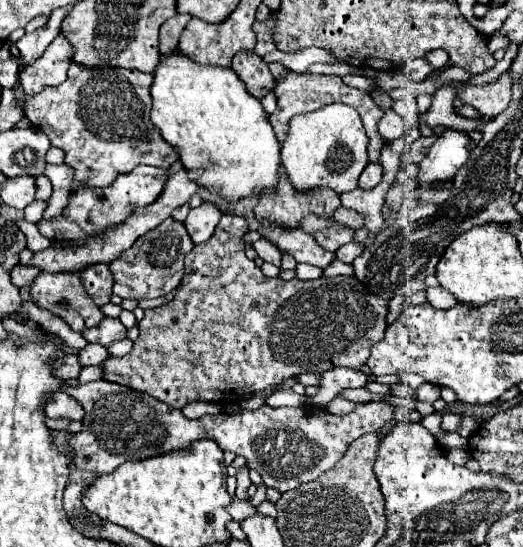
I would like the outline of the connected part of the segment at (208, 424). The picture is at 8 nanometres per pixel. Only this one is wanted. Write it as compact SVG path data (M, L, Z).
M104 379L86 383L86 385L80 385L80 387L64 385L62 391L68 393L70 397L74 397L84 409L84 419L82 419L84 429L74 433L68 439L66 447L72 455L72 463L82 471L94 473L94 477L112 473L116 467L120 467L126 461L142 461L142 459L156 457L156 455L162 455L162 453L188 451L190 449L188 445L194 443L194 441L214 439L222 451L232 451L234 455L242 455L246 459L248 469L258 471L260 477L264 479L264 485L272 487L280 493L296 489L300 483L314 481L324 471L330 471L344 457L344 453L346 453L346 449L350 447L352 441L356 441L358 437L362 437L366 433L380 431L388 421L394 419L394 407L386 401L358 403L354 411L350 411L348 415L342 415L342 417L328 413L328 409L324 409L324 407L302 405L302 407L272 409L268 405L262 405L260 409L238 411L234 415L218 413L218 415L204 415L200 419L186 419L182 415L182 411L168 407L166 403L154 399L148 393L140 393L140 391L134 391L134 389L128 389L128 387L122 387L122 385L114 385L114 383L104 381Z

